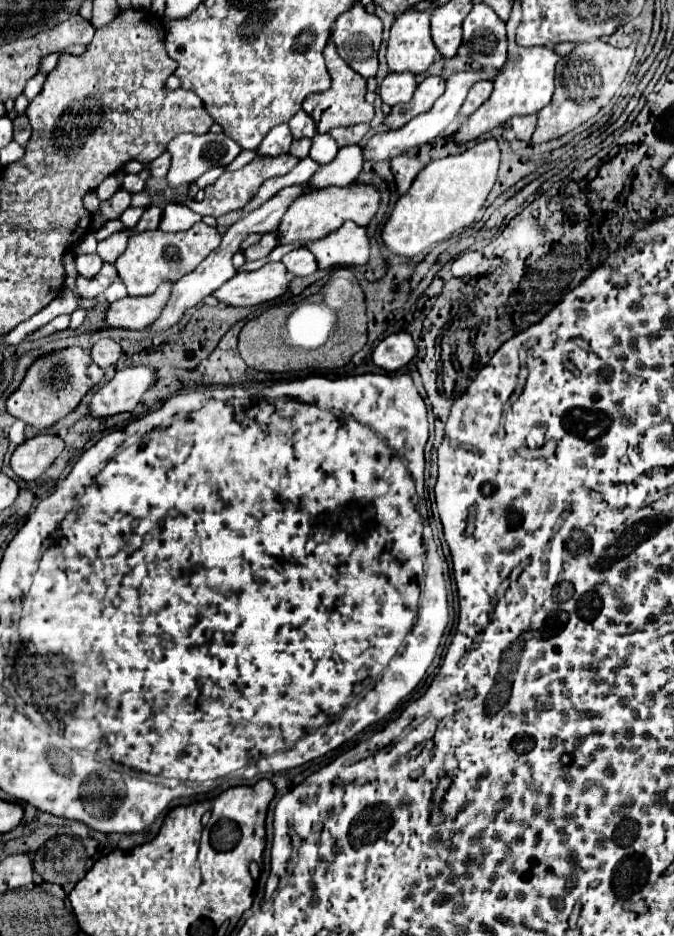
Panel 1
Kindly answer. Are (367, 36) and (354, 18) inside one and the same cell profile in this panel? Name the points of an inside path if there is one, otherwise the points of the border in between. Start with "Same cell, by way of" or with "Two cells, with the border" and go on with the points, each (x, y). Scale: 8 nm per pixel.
Same cell, by way of (364, 27)

